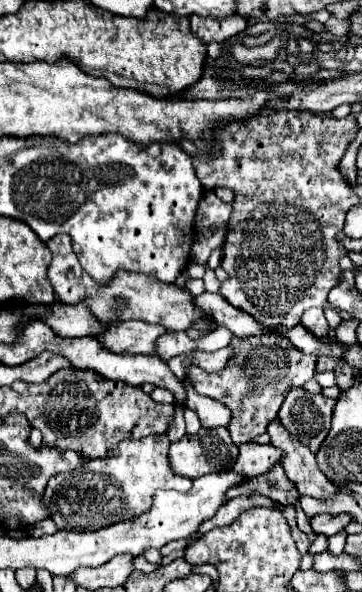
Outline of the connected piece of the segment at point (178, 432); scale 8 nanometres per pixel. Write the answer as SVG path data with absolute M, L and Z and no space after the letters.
M175 406L175 415L171 425L166 432L166 436L170 438L170 442L176 442L178 438L182 438L186 434L186 425L184 421L184 407Z

